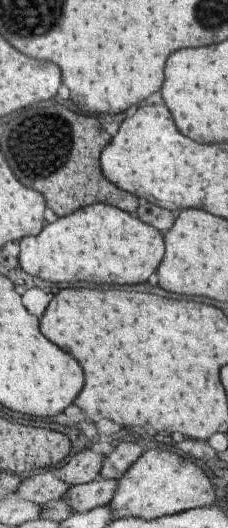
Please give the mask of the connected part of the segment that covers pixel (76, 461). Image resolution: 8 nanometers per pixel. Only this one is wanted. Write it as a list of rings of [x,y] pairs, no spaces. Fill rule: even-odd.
[[[84,449],[69,458],[69,462],[61,466],[59,470],[55,470],[55,478],[71,486],[94,481],[100,476],[99,470],[103,466],[103,458],[105,458],[103,454]]]

